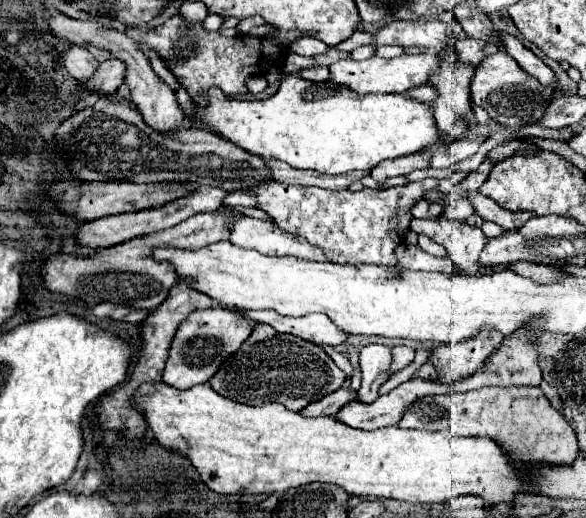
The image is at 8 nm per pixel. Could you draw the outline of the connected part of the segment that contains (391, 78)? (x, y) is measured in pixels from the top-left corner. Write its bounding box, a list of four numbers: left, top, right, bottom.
[330,54,440,94]

